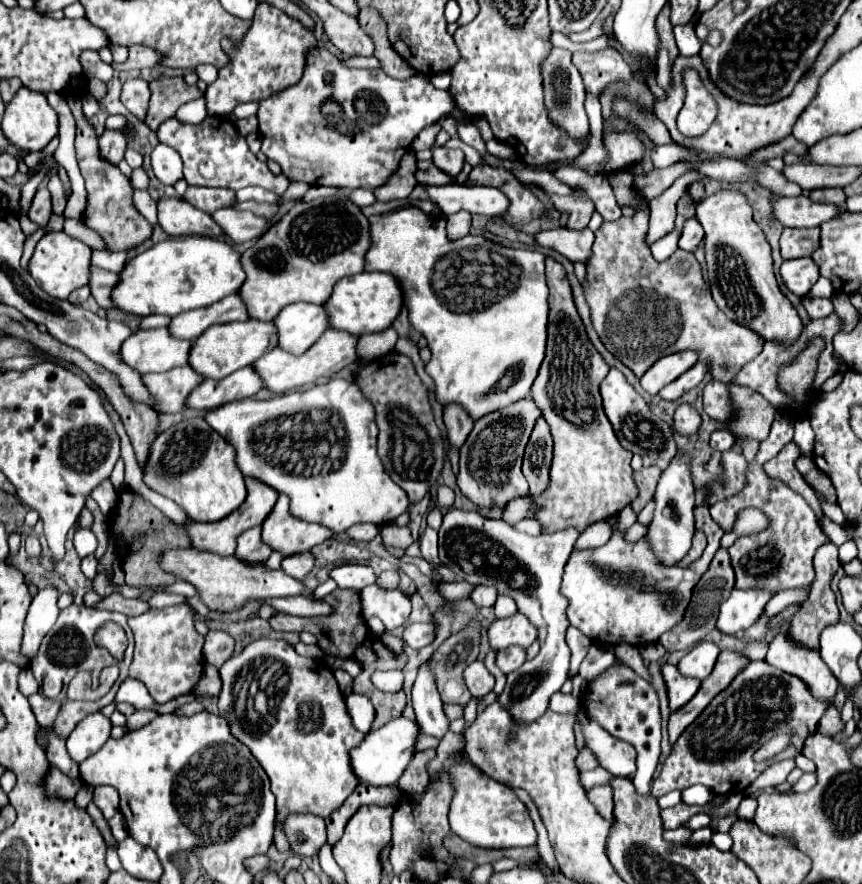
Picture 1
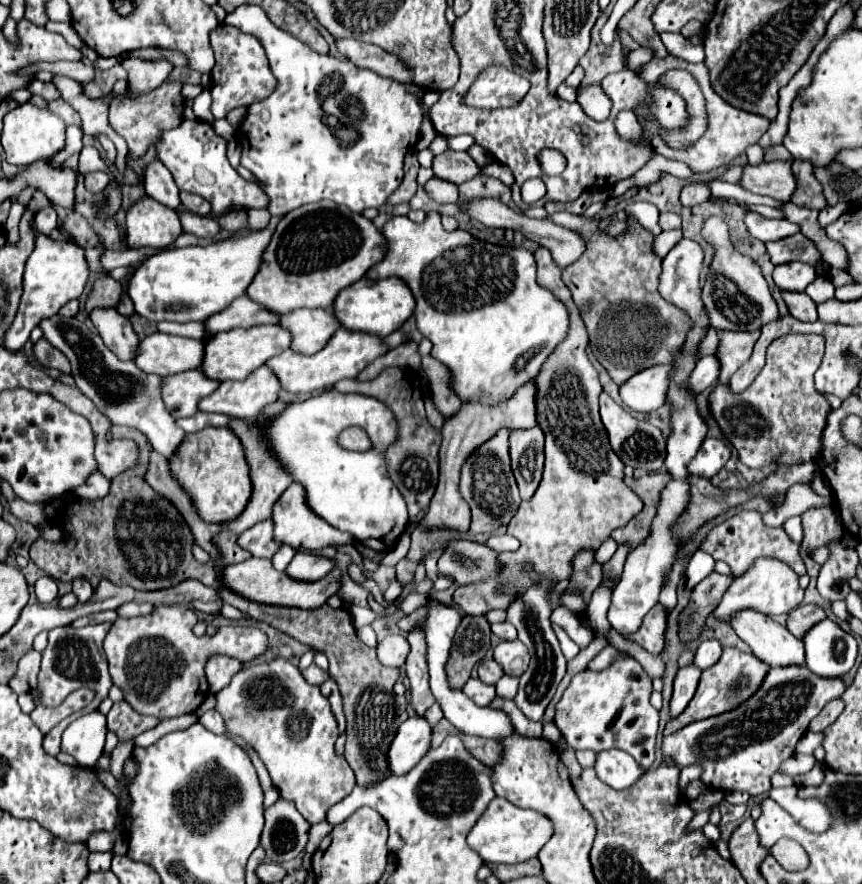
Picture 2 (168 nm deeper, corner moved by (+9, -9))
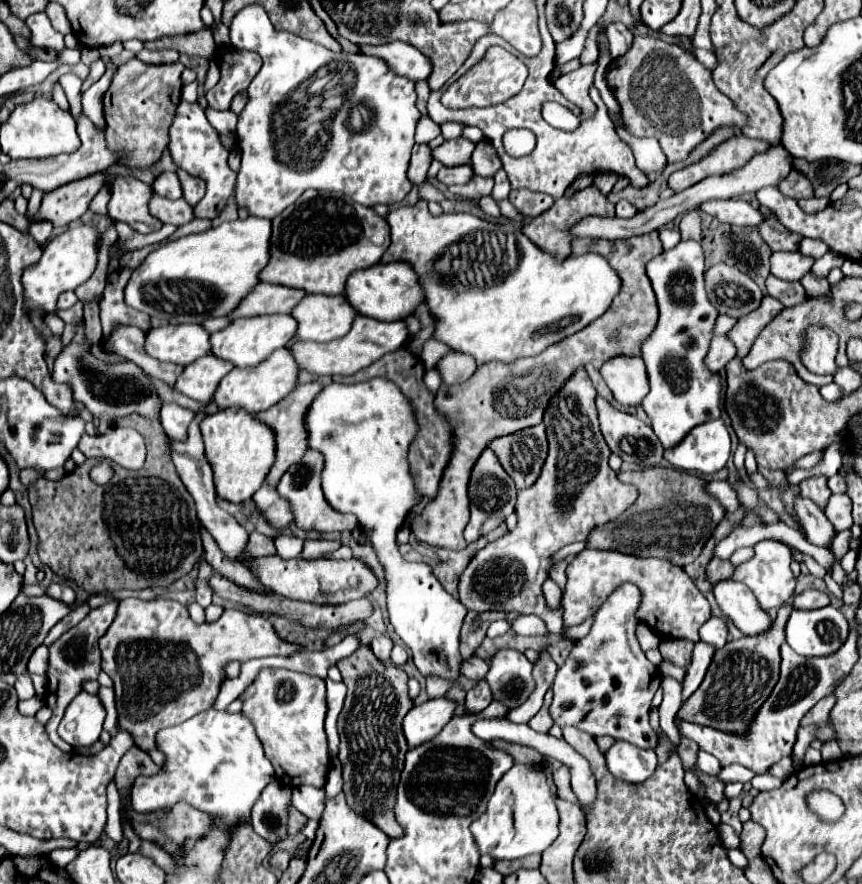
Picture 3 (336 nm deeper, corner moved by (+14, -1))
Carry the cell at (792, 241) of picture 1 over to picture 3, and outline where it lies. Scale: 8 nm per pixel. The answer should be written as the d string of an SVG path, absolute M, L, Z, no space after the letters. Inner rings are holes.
M762 215L762 225L758 227L762 239L768 243L772 251L798 251L802 235L788 231L772 215Z

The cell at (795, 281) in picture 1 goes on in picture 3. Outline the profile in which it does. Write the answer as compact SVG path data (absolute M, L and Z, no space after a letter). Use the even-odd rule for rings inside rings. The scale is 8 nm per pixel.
M800 251L794 253L772 253L772 275L784 281L798 281L802 279L814 265L812 257L802 255Z

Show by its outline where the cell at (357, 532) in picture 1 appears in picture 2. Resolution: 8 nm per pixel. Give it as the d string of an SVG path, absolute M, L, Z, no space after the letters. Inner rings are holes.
M289 485L285 489L285 493L279 497L279 501L275 503L273 509L273 537L275 541L293 547L295 551L317 551L323 547L341 547L341 545L351 545L353 543L353 535L343 533L333 529L331 525L327 525L323 519L315 517L315 513L307 507L305 503L305 491L301 485Z

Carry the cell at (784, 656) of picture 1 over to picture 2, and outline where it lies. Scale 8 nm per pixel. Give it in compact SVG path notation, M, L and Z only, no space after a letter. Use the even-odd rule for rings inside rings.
M747 609L731 619L731 627L751 647L753 655L769 667L805 665L803 641L795 639L785 625L771 617Z

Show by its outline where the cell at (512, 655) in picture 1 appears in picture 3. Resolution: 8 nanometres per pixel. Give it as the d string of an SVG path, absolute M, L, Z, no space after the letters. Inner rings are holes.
M468 657L462 661L462 675L472 681L482 681L488 673L488 663L480 657Z

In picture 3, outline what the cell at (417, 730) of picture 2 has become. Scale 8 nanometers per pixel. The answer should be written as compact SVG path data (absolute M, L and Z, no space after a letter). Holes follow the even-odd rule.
M446 697L430 699L422 705L416 705L404 717L404 733L410 749L422 745L426 739L434 739L444 729L444 725L454 717L454 709L456 701L450 701Z

